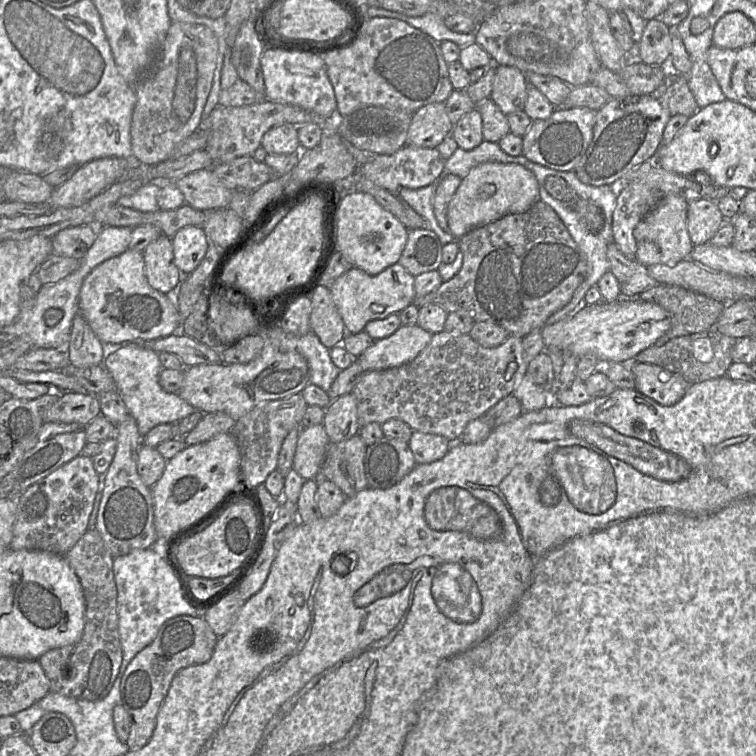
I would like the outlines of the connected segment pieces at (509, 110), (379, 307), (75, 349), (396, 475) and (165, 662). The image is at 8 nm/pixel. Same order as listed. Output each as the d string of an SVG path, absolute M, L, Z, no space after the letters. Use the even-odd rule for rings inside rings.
M497 65L490 99L506 116L524 111L528 87L526 75L520 69Z
M397 262L374 276L353 267L328 284L333 303L343 319L347 332L357 334L364 330L367 322L384 319L390 314L399 314L412 304L415 299L414 282L415 276Z
M78 313L70 330L68 355L76 367L97 366L103 361L103 344Z
M383 436L366 447L364 472L368 487L389 488L410 473L415 465L406 441Z
M176 616L167 620L155 639L131 660L120 683L121 704L130 716L130 733L126 741L130 750L139 749L150 740L157 713L177 672L209 661L218 638L203 617Z

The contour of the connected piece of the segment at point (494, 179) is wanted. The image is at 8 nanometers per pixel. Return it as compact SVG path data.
M485 162L471 169L462 179L447 211L450 233L459 240L471 230L490 224L506 214L524 213L539 199L535 175L519 164Z

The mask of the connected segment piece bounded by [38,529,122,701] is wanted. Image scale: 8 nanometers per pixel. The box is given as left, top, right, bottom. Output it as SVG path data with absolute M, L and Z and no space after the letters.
M88 529L64 556L83 588L85 626L77 643L48 650L38 658L38 662L49 680L50 691L76 699L98 701L110 692L122 663L114 557L96 529Z

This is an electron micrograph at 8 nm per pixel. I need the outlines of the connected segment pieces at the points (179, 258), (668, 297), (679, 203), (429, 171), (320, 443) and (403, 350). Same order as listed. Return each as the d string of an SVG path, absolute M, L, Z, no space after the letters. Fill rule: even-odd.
M201 226L179 229L171 238L174 263L182 275L190 274L204 258L208 238Z
M668 285L655 286L643 291L637 297L645 302L655 303L661 306L670 315L670 329L654 343L657 346L663 345L675 337L702 333L714 329L715 323L728 304L679 286Z
M669 194L637 224L634 229L636 261L648 267L655 264L675 266L690 257L694 247L687 229L688 202L681 196Z
M405 145L393 154L378 154L358 166L357 174L392 193L398 193L400 188L419 189L437 182L442 176L445 161L437 148Z
M323 424L300 429L292 469L304 480L314 479L321 470L329 437Z
M417 324L401 325L390 336L375 340L357 360L364 372L401 366L412 361L429 344L432 335Z

